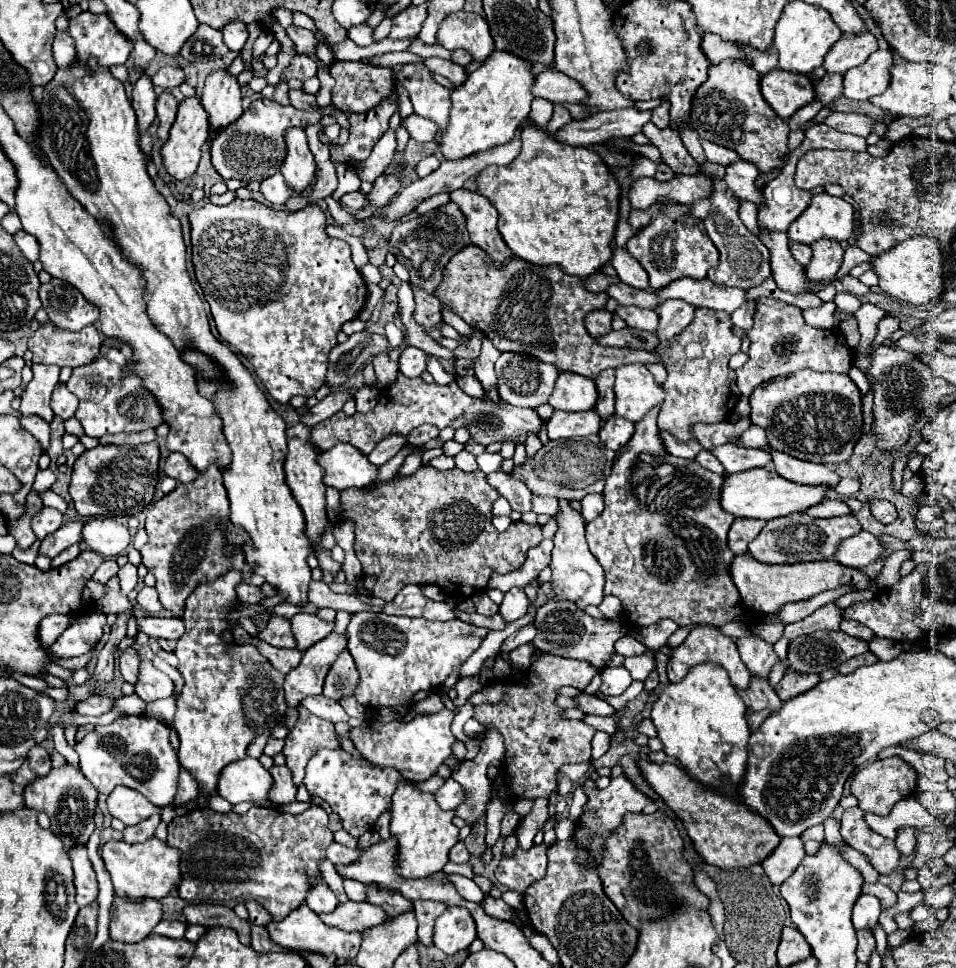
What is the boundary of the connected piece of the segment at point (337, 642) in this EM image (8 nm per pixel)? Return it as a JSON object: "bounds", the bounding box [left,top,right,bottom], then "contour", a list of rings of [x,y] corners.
{"bounds":[285,632,347,706],"contour":[[[337,632],[305,650],[299,666],[285,676],[287,704],[299,706],[305,696],[321,694],[325,676],[343,650],[347,650],[347,634]]]}

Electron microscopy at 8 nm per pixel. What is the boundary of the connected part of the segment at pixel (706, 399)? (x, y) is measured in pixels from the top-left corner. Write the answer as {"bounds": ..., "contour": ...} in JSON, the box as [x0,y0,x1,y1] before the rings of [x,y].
{"bounds":[659,310,741,442],"contour":[[[697,310],[687,332],[683,332],[675,342],[675,348],[663,356],[669,376],[665,380],[667,400],[663,400],[659,412],[659,430],[673,434],[679,442],[695,440],[695,424],[725,422],[731,414],[735,370],[729,368],[729,358],[741,352],[741,340],[733,334],[731,326],[733,322],[727,312]]]}

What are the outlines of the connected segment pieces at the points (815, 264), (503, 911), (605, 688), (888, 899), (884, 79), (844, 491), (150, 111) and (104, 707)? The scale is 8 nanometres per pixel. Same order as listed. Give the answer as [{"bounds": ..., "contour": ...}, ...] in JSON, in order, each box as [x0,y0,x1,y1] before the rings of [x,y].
[{"bounds":[805,240,843,282],"contour":[[[819,240],[813,246],[813,258],[805,266],[811,282],[833,282],[843,262],[843,248],[835,240]]]},{"bounds":[481,896,515,920],"contour":[[[487,896],[481,904],[483,904],[485,912],[491,914],[491,916],[495,916],[495,918],[501,918],[501,920],[513,920],[515,918],[515,908],[511,908],[509,904],[505,904],[501,898]]]},{"bounds":[599,666,633,696],"contour":[[[625,666],[605,668],[605,670],[601,670],[601,678],[603,678],[603,684],[601,684],[599,690],[605,696],[619,696],[619,694],[623,694],[631,686],[631,682],[633,682],[633,678],[625,670]]]},{"bounds":[863,882,897,910],"contour":[[[875,882],[875,884],[863,884],[863,892],[869,892],[869,894],[875,894],[879,900],[881,900],[881,908],[883,910],[889,910],[889,908],[893,908],[895,904],[897,904],[897,894],[889,888],[889,886],[885,886],[885,884],[881,884],[881,882]]]},{"bounds":[843,50,893,100],"contour":[[[891,50],[873,52],[865,64],[851,68],[843,82],[843,96],[851,100],[869,100],[875,94],[881,94],[891,80],[893,66]]]},{"bounds":[835,478,861,496],"contour":[[[841,478],[839,484],[835,486],[839,496],[853,496],[853,494],[859,492],[859,488],[861,488],[861,482],[859,480],[851,480],[851,478]]]},{"bounds":[133,74,157,154],"contour":[[[143,74],[133,90],[133,108],[137,112],[137,120],[139,120],[139,132],[141,132],[141,148],[151,154],[151,146],[153,146],[153,138],[147,132],[147,128],[151,126],[151,122],[155,120],[155,102],[157,102],[157,94],[155,94],[155,84],[151,80],[151,76]]]},{"bounds":[75,696,117,716],"contour":[[[93,696],[91,700],[85,700],[81,702],[75,710],[79,714],[91,714],[91,716],[103,716],[107,712],[113,710],[117,698],[111,698],[111,696]]]}]

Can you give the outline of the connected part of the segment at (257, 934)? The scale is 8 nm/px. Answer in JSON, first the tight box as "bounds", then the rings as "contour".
{"bounds":[251,924,285,952],"contour":[[[251,924],[251,948],[255,948],[257,952],[279,952],[285,950],[279,944],[275,944],[267,932],[265,926],[255,926]]]}

